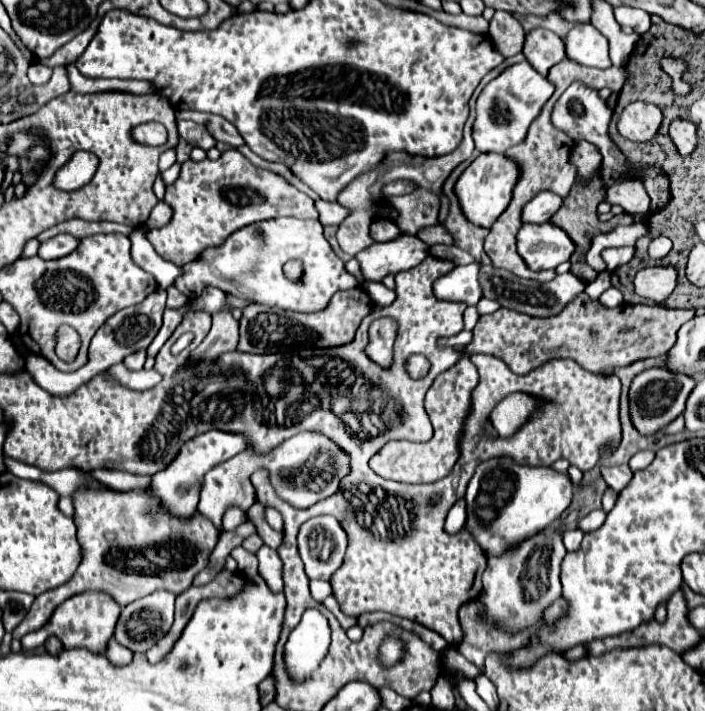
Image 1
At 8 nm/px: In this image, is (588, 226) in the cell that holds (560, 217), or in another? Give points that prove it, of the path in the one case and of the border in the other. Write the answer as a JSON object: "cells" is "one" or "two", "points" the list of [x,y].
{"cells":"one","points":[[575,219]]}

